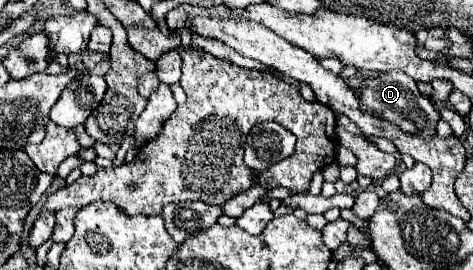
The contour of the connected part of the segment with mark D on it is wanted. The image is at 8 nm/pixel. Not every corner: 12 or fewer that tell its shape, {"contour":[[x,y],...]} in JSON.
{"contour":[[403,72],[371,74],[363,110],[431,138],[439,112]]}

